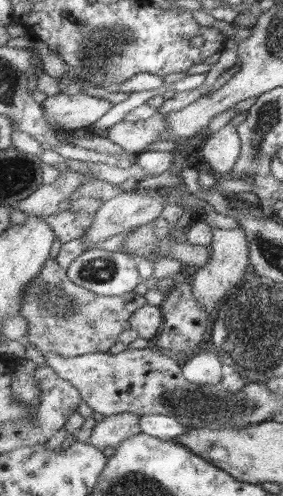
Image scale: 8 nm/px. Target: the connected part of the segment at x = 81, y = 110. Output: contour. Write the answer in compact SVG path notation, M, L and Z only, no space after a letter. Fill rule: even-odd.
M86 93L49 96L43 103L45 118L60 131L80 134L83 129L95 124L114 106L109 100L88 96Z

